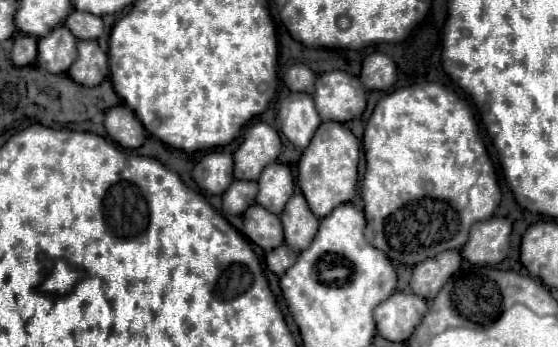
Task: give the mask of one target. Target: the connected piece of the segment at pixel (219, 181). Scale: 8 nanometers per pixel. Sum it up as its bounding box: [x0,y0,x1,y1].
[193,151,233,195]

